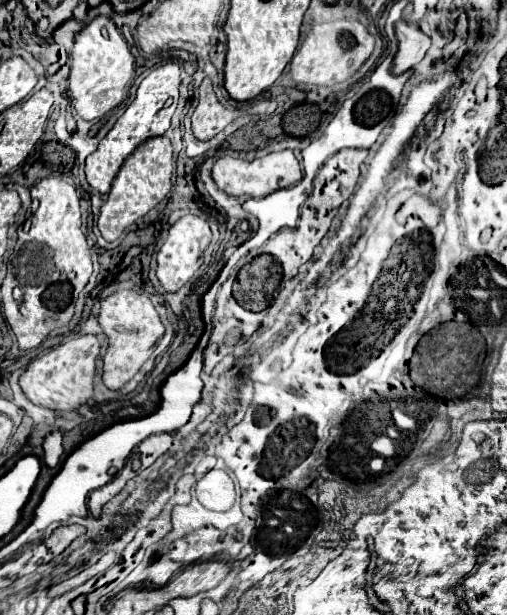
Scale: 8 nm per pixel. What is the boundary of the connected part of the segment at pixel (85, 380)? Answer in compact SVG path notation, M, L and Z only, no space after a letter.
M79 334L37 356L19 378L21 390L33 404L51 410L77 410L93 396L93 374L97 356L99 356L97 336Z

